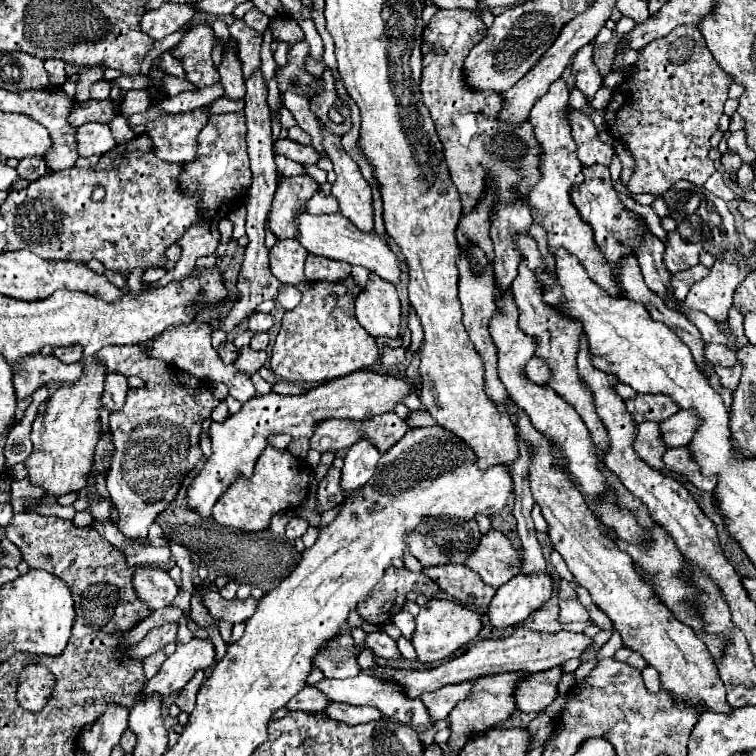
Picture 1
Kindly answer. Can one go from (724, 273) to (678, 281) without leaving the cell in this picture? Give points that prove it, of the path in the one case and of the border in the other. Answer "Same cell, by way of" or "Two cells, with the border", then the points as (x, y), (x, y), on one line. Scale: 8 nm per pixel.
Two cells, with the border (681, 303), (686, 299), (690, 288), (698, 280), (708, 276), (710, 269)

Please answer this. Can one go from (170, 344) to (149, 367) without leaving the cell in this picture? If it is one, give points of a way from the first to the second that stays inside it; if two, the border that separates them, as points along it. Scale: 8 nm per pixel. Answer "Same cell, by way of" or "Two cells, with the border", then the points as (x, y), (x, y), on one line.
Two cells, with the border (141, 345), (149, 357), (164, 360), (164, 362), (173, 365), (173, 367), (178, 367), (207, 385), (211, 385)

